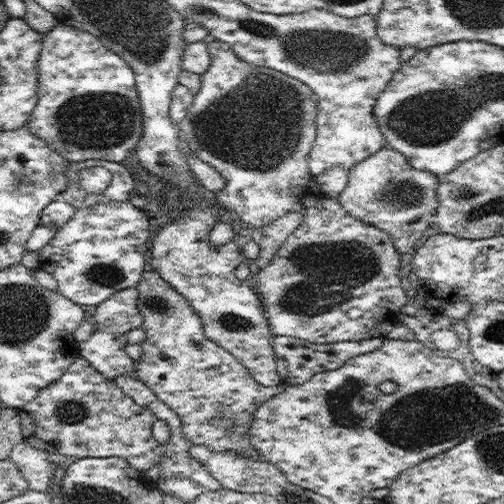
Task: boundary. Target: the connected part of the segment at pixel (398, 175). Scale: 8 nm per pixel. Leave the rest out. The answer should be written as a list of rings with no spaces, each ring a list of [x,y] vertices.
[[[387,147],[349,170],[346,188],[337,198],[350,216],[393,237],[396,250],[407,260],[432,226],[439,205],[438,185],[439,176],[414,168],[400,152]]]

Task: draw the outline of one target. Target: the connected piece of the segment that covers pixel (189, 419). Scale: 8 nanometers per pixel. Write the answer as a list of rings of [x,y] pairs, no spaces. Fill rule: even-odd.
[[[154,269],[144,271],[136,287],[139,292],[137,305],[143,316],[146,338],[140,344],[143,353],[141,359],[135,362],[135,376],[179,416],[182,434],[192,445],[203,444],[210,450],[233,450],[256,460],[265,460],[249,439],[251,422],[257,408],[281,394],[284,386],[262,386],[232,353],[206,338],[201,318],[188,300],[178,294]]]

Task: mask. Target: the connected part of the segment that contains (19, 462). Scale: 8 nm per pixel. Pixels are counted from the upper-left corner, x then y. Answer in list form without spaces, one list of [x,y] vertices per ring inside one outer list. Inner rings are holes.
[[[26,442],[13,446],[9,458],[22,471],[28,488],[46,493],[53,478],[53,464],[48,460],[49,453],[42,449],[34,448]]]

